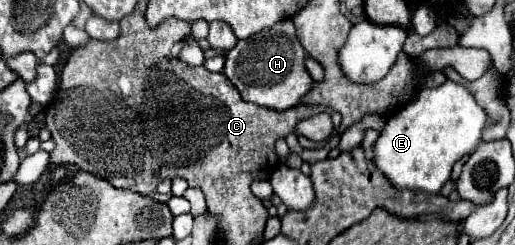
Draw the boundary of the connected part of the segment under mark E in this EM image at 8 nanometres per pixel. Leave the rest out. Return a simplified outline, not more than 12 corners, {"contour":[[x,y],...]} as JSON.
{"contour":[[460,83],[390,117],[374,165],[402,193],[440,193],[486,113]]}

